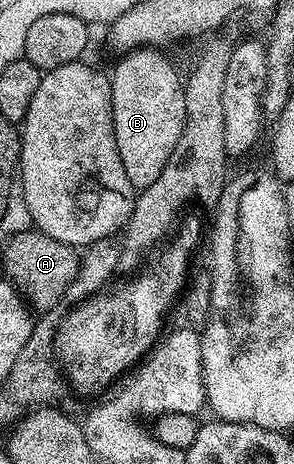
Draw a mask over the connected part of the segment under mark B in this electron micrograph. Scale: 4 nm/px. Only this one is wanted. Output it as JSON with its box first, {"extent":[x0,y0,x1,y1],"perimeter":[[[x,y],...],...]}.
{"extent":[111,48,185,192],"perimeter":[[[142,48],[133,50],[130,54],[120,59],[114,70],[111,70],[111,104],[113,105],[113,127],[115,128],[115,144],[119,148],[119,160],[123,160],[123,172],[127,172],[127,180],[131,180],[134,191],[140,192],[155,184],[159,172],[167,168],[167,160],[171,160],[171,152],[175,152],[175,144],[179,144],[179,136],[183,136],[183,124],[185,123],[185,88],[182,75],[177,75],[177,70],[164,58],[162,51],[157,48]]]}

